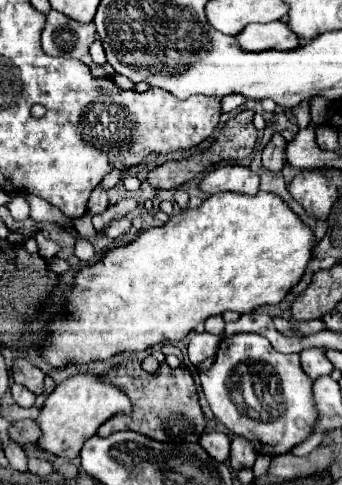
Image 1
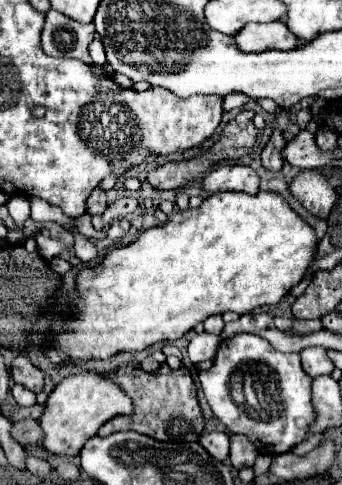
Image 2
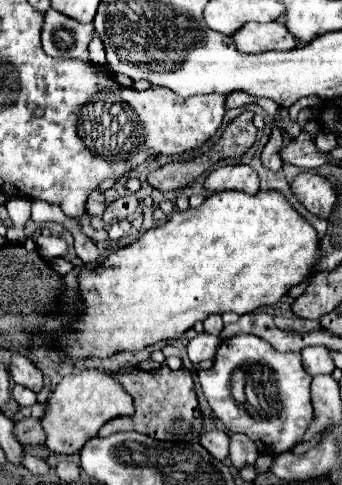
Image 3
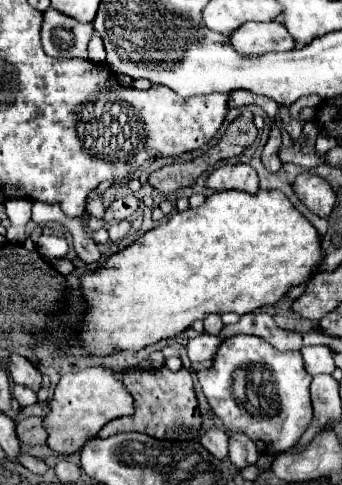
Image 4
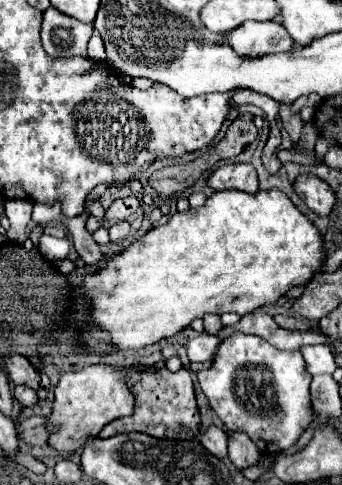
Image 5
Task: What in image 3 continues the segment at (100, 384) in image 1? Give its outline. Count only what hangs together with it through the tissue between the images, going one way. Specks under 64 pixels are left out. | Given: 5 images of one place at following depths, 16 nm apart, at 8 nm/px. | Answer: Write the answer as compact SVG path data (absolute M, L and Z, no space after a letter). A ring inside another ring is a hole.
M86 368L78 374L66 374L54 388L48 400L48 412L42 416L42 426L46 430L46 446L62 456L76 454L90 438L94 438L106 422L118 416L128 416L134 412L132 396L124 392L124 386L116 380L116 374L100 368Z

